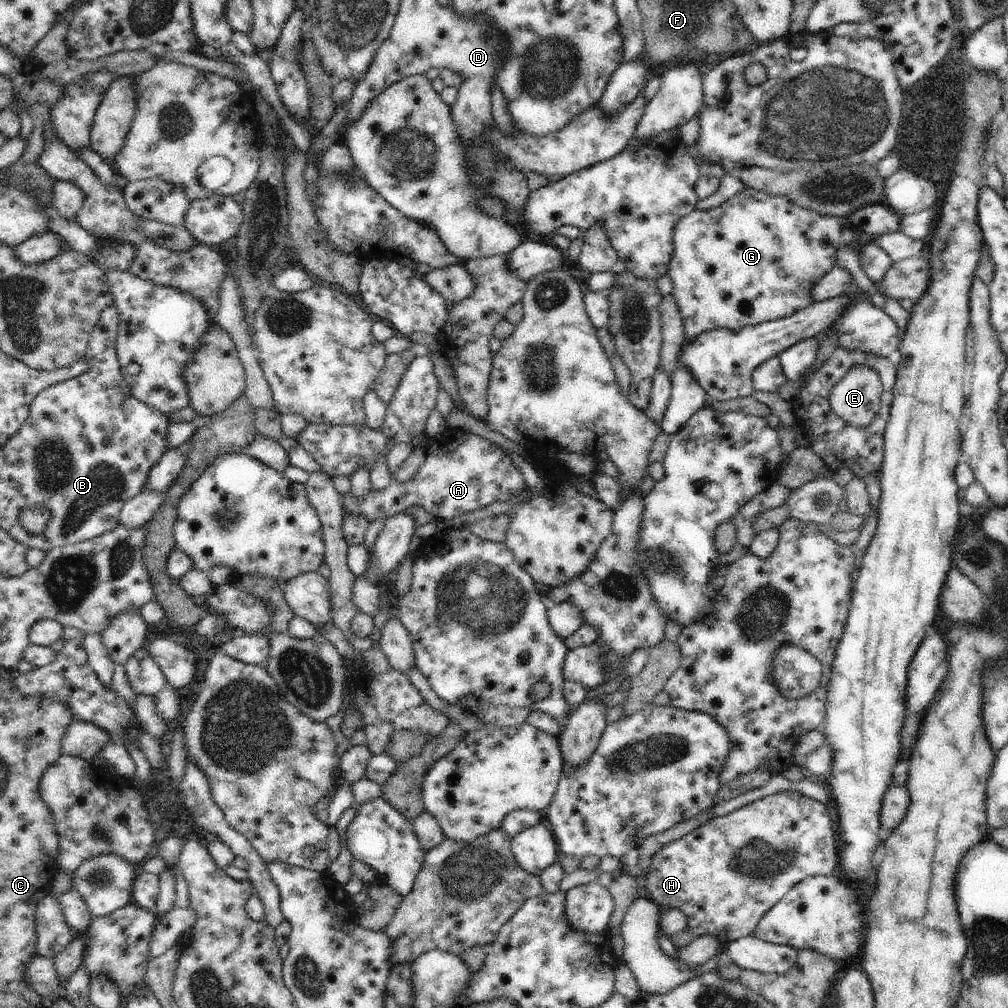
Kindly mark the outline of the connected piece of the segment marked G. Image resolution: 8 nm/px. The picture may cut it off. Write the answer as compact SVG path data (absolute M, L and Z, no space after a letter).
M746 187L742 192L734 195L724 204L709 211L694 209L690 214L683 216L674 225L673 230L673 253L668 273L671 276L674 287L671 295L674 295L681 317L684 321L685 342L696 338L702 332L715 331L718 329L730 329L738 331L748 325L757 325L768 321L792 316L795 312L809 307L815 302L813 288L826 276L836 264L836 251L841 245L841 234L844 226L848 226L848 217L831 217L796 206L786 196L770 196L768 193Z

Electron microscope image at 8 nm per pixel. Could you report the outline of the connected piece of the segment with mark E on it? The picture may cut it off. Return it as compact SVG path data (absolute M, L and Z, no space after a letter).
M852 365L828 395L831 411L848 424L868 428L881 401L880 375L869 366Z

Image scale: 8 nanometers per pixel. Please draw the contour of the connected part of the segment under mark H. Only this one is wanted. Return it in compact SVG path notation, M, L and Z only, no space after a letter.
M782 791L773 795L768 795L762 799L754 801L735 810L723 817L710 819L702 824L701 827L695 828L686 836L669 842L659 851L655 852L648 872L646 872L645 886L650 892L651 899L661 908L679 908L684 912L688 919L687 930L693 932L696 937L706 934L717 937L721 946L725 946L732 941L742 937L752 935L757 927L758 921L795 885L804 877L808 878L814 875L832 875L837 873L840 859L838 858L838 846L836 846L836 832L832 830L832 822L835 820L835 813L832 809L822 806L820 801L802 795L797 791Z

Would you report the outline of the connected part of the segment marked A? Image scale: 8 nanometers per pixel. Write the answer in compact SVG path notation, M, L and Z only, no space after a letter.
M445 428L441 433L428 439L424 464L419 468L418 474L408 484L401 485L392 480L391 485L381 493L370 493L363 501L358 501L352 493L346 493L342 502L346 513L363 514L369 522L380 517L391 517L402 513L404 509L412 506L422 507L434 516L438 522L451 521L456 517L473 513L478 509L486 508L494 503L511 500L526 487L522 470L514 465L508 454L487 438L471 432L456 428Z

